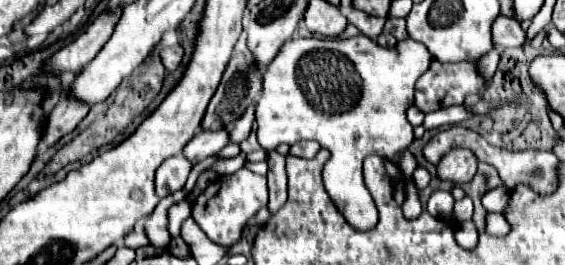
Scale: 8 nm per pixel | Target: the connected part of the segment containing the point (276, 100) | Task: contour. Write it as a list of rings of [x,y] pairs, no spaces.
[[[359,34],[349,40],[317,40],[295,38],[283,44],[263,74],[263,94],[257,102],[257,140],[263,150],[275,150],[279,144],[295,144],[299,140],[317,140],[321,148],[331,152],[323,168],[322,178],[327,194],[335,202],[343,218],[357,230],[371,230],[377,224],[377,208],[363,182],[361,164],[369,154],[393,158],[413,142],[413,126],[407,120],[407,108],[413,106],[413,88],[421,74],[429,70],[433,56],[421,42],[405,38],[393,48],[381,48],[377,42]]]

